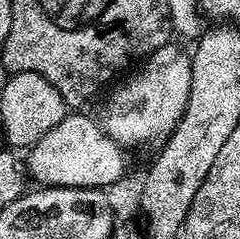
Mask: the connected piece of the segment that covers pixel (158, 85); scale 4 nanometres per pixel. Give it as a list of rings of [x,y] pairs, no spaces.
[[[171,41],[156,49],[156,53],[152,53],[141,66],[131,70],[121,80],[123,83],[118,88],[115,86],[109,92],[111,95],[106,99],[100,126],[106,135],[112,137],[112,141],[119,143],[122,148],[146,147],[149,143],[161,144],[173,133],[182,119],[190,100],[192,55],[187,48],[185,51],[184,48],[177,47],[176,43]]]

